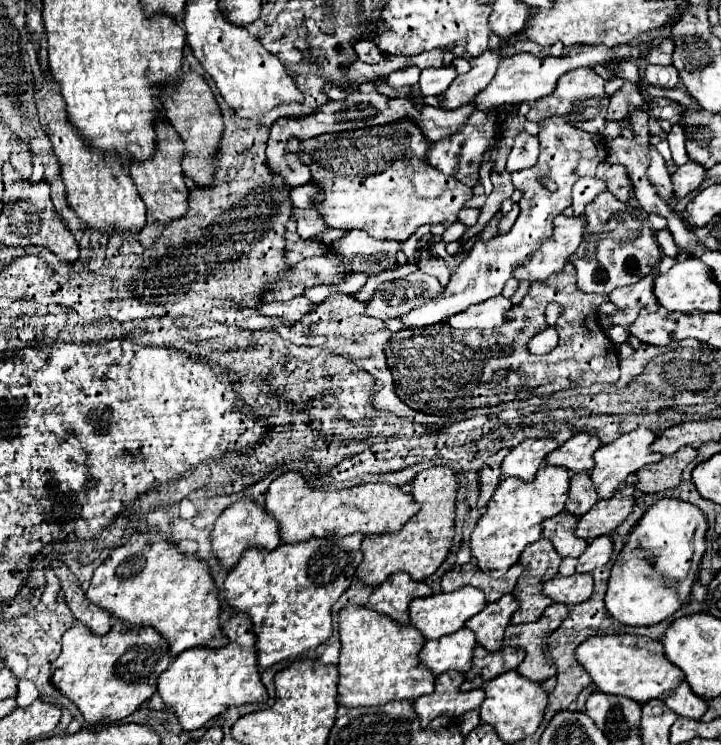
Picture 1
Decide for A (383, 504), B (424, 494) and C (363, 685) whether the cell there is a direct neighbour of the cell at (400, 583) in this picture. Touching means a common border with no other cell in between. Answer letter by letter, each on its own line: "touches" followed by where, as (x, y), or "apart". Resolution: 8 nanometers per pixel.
A: apart
B: touches (404, 572)
C: touches (387, 615)

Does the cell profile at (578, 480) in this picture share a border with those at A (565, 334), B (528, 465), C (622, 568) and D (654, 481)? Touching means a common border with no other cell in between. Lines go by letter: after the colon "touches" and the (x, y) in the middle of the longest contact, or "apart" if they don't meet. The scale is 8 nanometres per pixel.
A: apart
B: apart
C: apart
D: apart

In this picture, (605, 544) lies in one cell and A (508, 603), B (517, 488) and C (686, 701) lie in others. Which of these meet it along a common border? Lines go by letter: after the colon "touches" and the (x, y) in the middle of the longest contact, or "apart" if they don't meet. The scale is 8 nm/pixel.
A: apart
B: apart
C: apart

